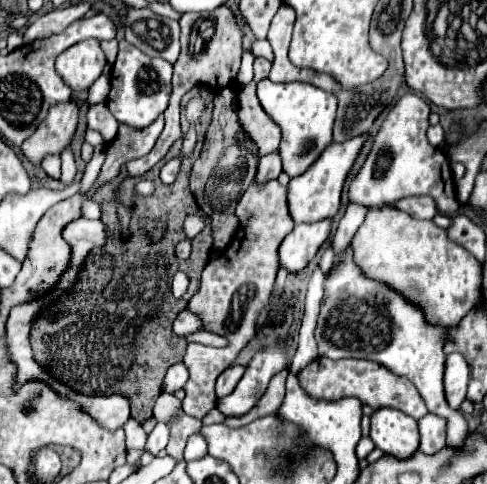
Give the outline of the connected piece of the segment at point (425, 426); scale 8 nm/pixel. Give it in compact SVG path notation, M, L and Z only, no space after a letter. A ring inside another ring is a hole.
M432 413L424 415L418 421L420 427L420 451L426 455L438 453L446 445L446 421L440 417L434 417Z

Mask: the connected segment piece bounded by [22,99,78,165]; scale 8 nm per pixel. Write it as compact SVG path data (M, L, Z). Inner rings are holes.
M64 101L50 107L46 121L42 121L36 131L22 143L22 153L34 165L46 155L60 155L62 149L72 141L78 125L78 105L76 101Z

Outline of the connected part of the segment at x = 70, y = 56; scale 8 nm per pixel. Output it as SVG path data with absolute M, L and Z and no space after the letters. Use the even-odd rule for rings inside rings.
M96 39L80 41L56 57L56 69L72 91L86 91L100 77L104 65L106 57Z

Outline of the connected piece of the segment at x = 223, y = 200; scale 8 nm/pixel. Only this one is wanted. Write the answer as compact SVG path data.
M222 89L214 97L214 113L212 123L206 131L206 139L202 145L202 153L196 159L190 173L190 191L196 197L198 207L210 217L212 223L212 249L222 251L228 247L230 239L238 229L238 219L234 215L236 203L248 185L256 177L258 167L258 151L254 149L254 141L242 133L236 115L236 99L230 89Z

